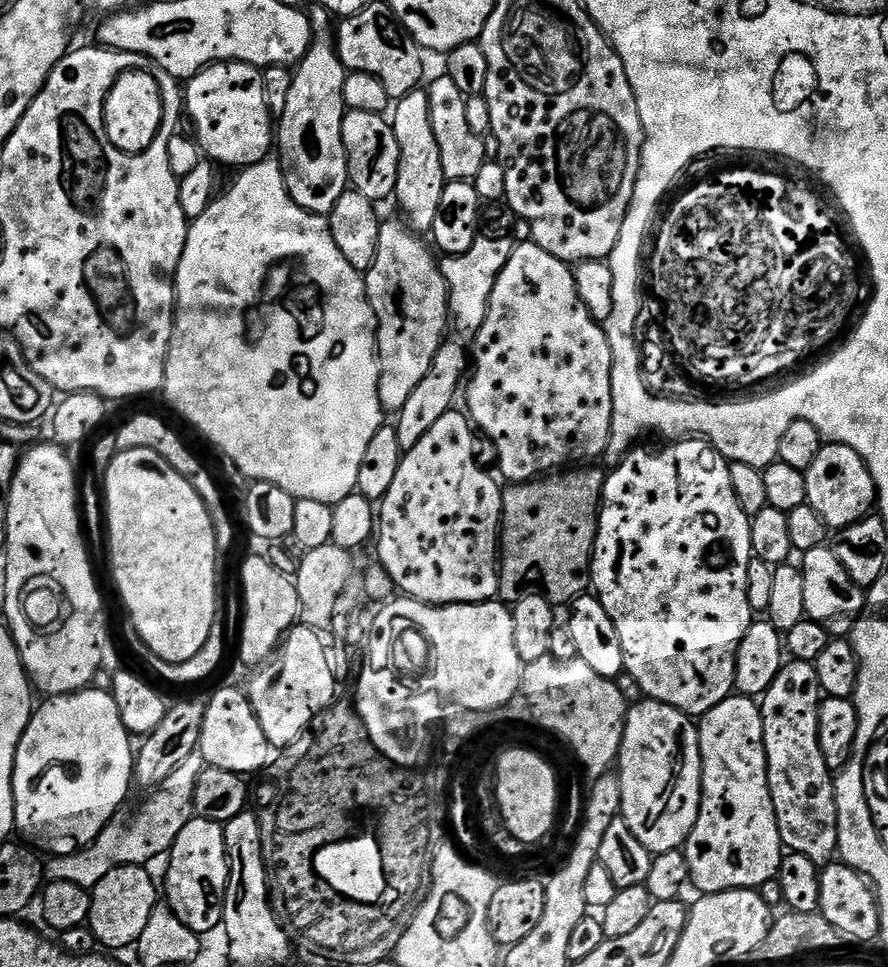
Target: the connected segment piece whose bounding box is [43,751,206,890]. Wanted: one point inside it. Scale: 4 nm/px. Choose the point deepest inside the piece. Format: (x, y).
(150, 832)

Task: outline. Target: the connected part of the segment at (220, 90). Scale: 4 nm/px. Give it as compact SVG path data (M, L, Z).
M225 62L203 68L187 81L186 116L196 127L194 136L203 155L217 165L259 164L273 151L274 117L266 106L261 69L253 64Z

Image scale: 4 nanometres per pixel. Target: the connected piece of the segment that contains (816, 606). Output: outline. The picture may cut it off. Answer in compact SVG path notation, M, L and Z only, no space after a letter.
M831 547L815 548L803 553L804 564L799 565L802 574L802 602L804 614L809 620L824 625L833 637L840 638L851 633L857 616L864 611L865 589L859 588L842 570L842 562L834 558Z

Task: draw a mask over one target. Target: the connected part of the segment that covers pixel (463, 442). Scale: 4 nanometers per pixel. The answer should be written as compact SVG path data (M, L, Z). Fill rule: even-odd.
M460 412L442 414L438 423L418 441L418 446L401 455L398 474L394 474L390 490L386 490L378 504L374 545L380 555L379 567L386 570L405 597L421 600L423 604L481 604L497 599L500 592L498 545L504 494L501 485L496 485L497 477L480 469L476 461L477 433L469 417Z

